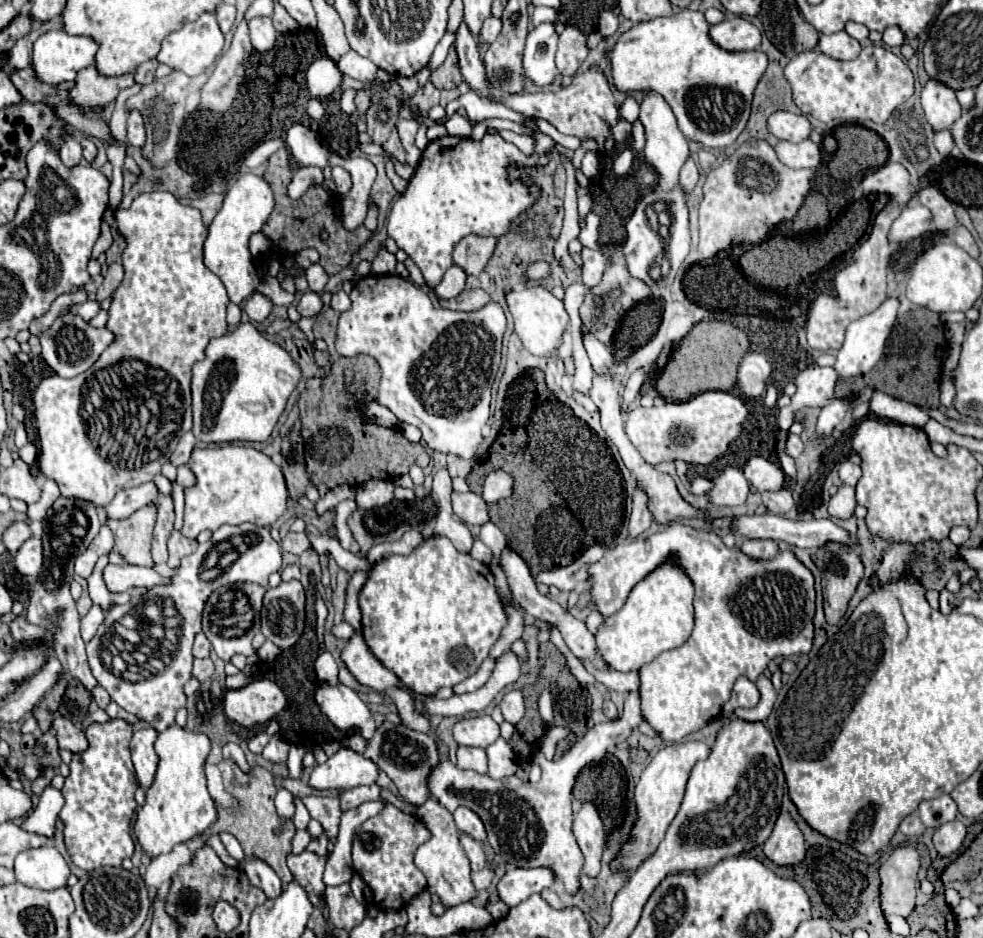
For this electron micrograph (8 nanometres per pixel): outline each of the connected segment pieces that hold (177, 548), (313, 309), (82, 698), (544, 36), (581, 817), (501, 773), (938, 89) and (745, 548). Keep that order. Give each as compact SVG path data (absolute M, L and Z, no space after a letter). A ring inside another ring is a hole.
M172 531L170 539L168 539L168 567L176 569L180 559L184 555L190 555L192 551L196 551L198 547L198 541L196 539L186 539L180 531Z
M308 291L308 293L304 293L302 299L298 301L296 309L298 309L298 313L300 313L302 317L314 317L314 315L318 315L320 309L322 309L322 299L320 299L318 293Z
M72 679L68 683L68 687L66 687L66 693L62 697L62 703L60 703L58 713L62 717L70 719L72 723L80 725L88 717L90 699L92 699L92 693L88 693L78 679Z
M540 23L528 33L524 51L524 75L528 75L532 83L550 85L556 79L556 43L558 33L554 29L554 23Z
M592 801L582 803L580 811L574 815L572 831L574 831L580 851L584 855L582 871L588 877L596 877L600 873L600 859L602 859L606 831L604 831L600 813L598 813L598 807Z
M502 737L496 743L492 743L492 747L488 747L486 753L488 753L488 775L492 779L506 779L516 773L518 769L516 753Z
M930 79L924 85L922 107L932 129L950 129L962 111L956 101L954 91L936 79Z
M744 539L740 543L740 551L750 559L774 559L778 545L770 539Z

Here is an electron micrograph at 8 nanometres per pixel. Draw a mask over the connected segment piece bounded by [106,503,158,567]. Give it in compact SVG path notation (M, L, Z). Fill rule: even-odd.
M150 503L126 519L106 519L106 525L114 533L116 549L126 557L128 563L152 567L150 539L156 523L156 513L158 507Z

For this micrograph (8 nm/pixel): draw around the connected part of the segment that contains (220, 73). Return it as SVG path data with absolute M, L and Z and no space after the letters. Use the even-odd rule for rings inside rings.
M240 21L234 31L230 49L216 61L214 73L202 87L200 109L208 109L212 113L226 113L234 107L250 53L252 43L248 37L248 25Z

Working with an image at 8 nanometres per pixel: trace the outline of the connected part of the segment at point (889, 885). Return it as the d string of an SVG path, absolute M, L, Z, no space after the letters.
M898 847L880 869L880 905L884 915L908 917L916 901L920 855L914 847Z

